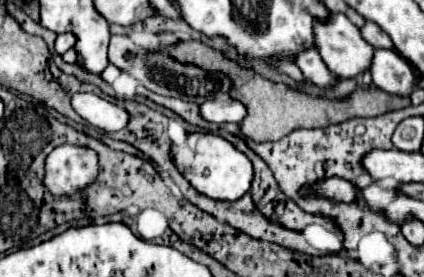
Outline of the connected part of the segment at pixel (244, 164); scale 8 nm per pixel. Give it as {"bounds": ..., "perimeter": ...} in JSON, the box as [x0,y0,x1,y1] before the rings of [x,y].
{"bounds":[173,133,251,201],"perimeter":[[[193,133],[181,147],[173,147],[173,163],[199,193],[217,201],[237,201],[251,187],[251,161],[243,153],[239,153],[229,141],[213,133]]]}

